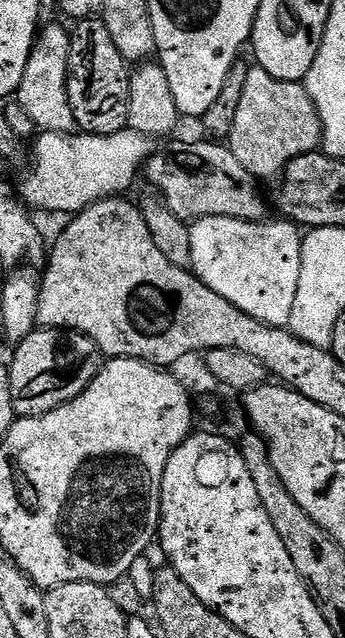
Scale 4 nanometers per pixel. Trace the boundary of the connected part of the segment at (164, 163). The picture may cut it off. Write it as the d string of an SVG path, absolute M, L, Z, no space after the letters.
M208 142L212 144L176 144L173 148L164 148L161 150L153 151L152 155L149 156L146 165L146 173L148 172L148 180L153 184L155 191L158 193L164 205L170 209L179 220L185 222L195 222L202 218L210 218L211 216L217 216L218 218L238 218L239 220L245 220L251 224L258 224L269 219L268 208L270 212L270 204L264 201L264 196L260 193L261 185L258 183L256 177L252 176L246 170L246 166L242 166L242 162L238 162L238 158L234 158L231 148L228 147L227 143L224 142Z

